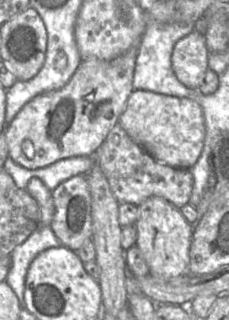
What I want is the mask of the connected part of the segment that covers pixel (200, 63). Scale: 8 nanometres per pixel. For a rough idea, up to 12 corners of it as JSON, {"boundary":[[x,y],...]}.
{"boundary":[[193,30],[173,48],[172,69],[197,89],[208,69],[204,35]]}

